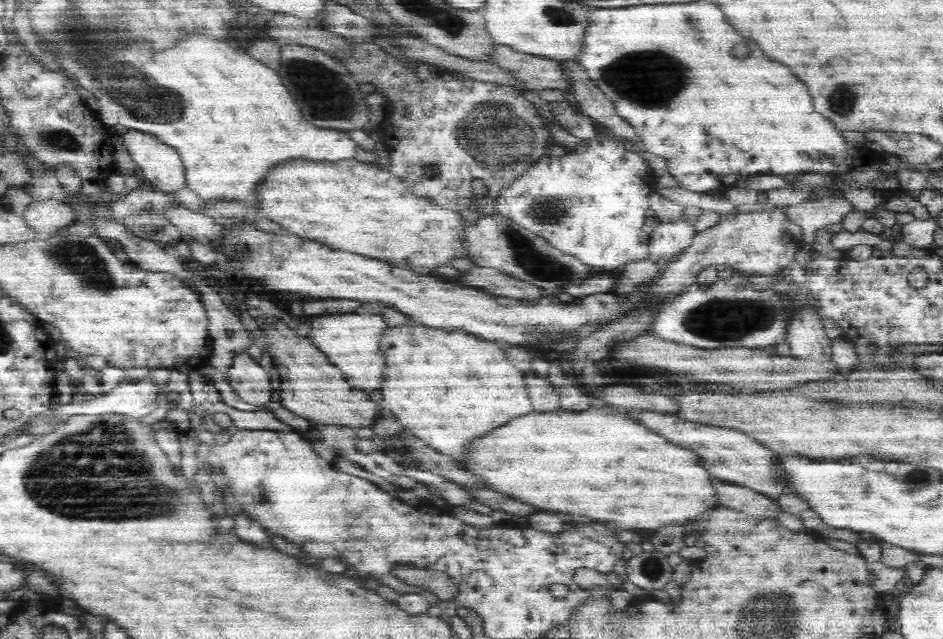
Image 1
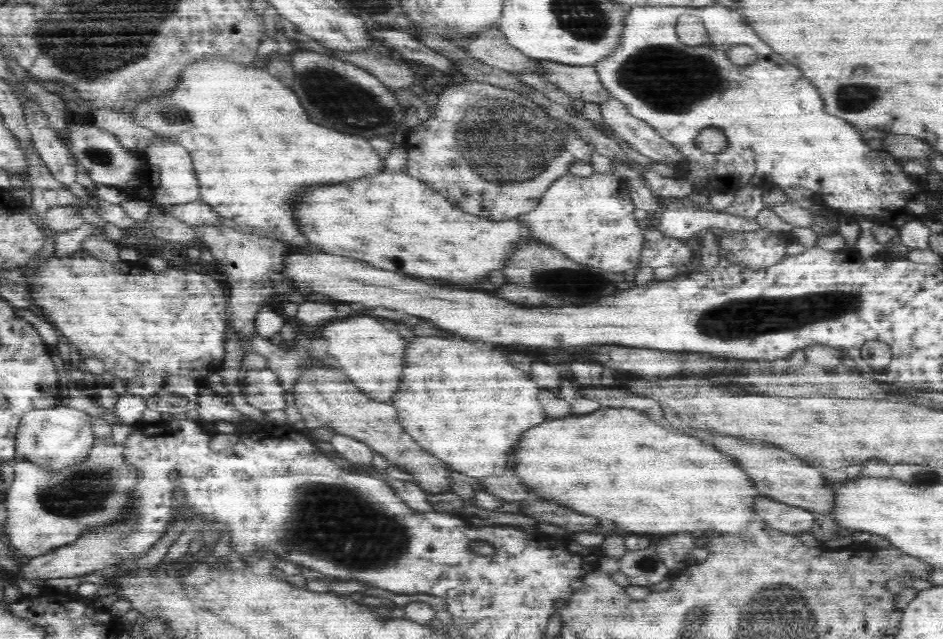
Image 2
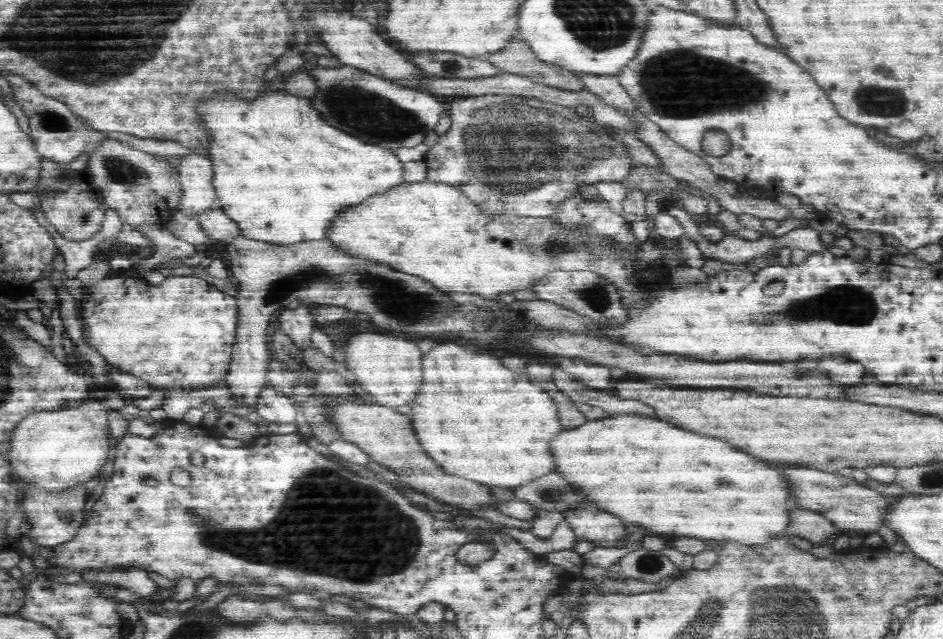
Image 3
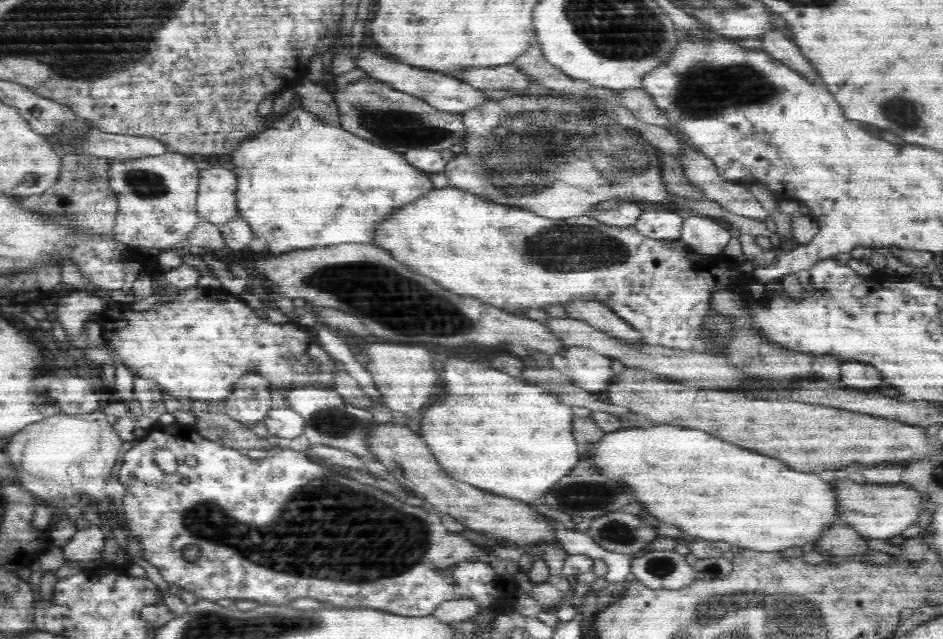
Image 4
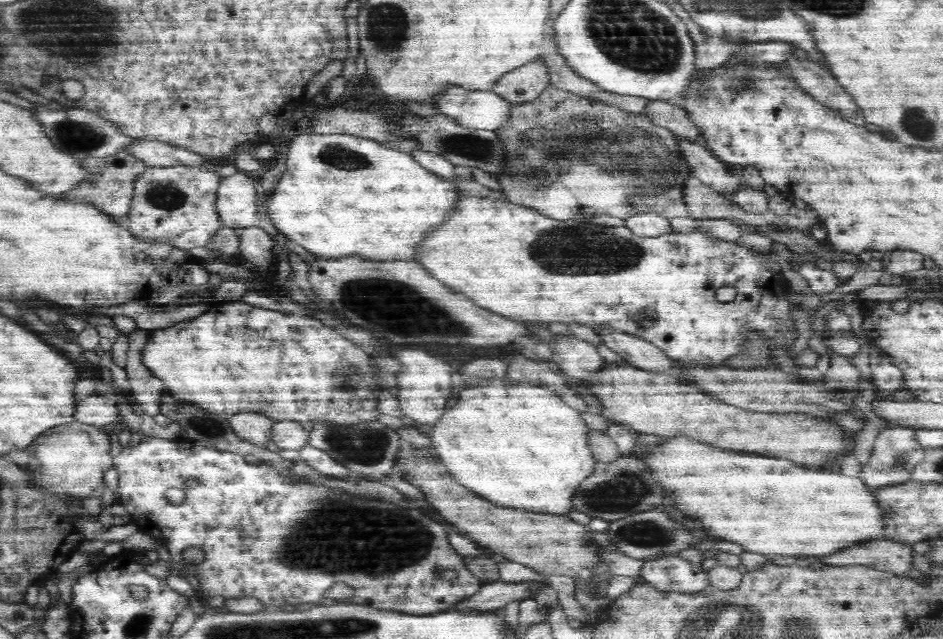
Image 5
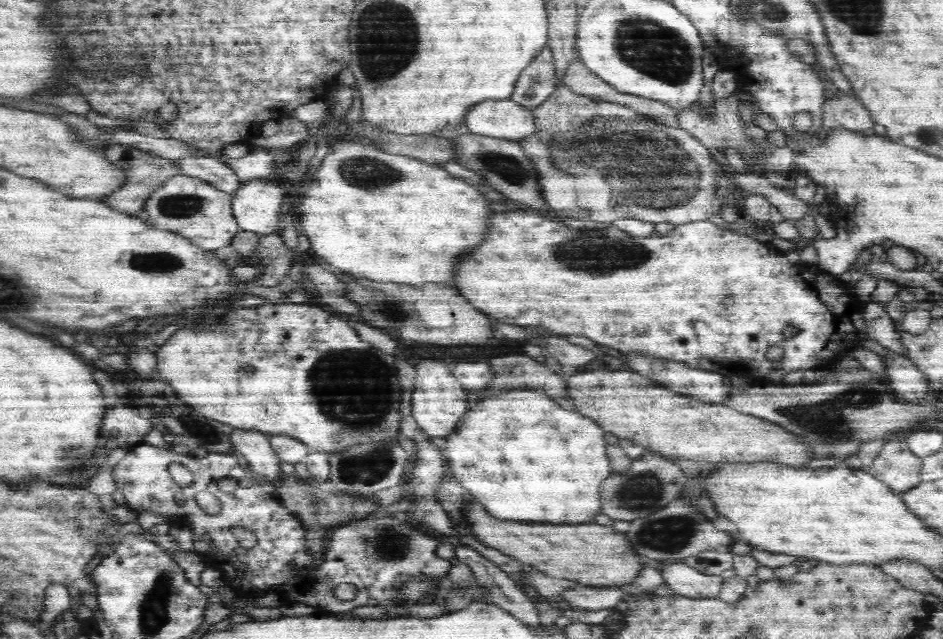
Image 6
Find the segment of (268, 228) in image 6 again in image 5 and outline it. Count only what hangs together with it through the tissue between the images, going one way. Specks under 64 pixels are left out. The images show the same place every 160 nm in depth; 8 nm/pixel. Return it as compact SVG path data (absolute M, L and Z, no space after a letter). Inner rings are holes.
M238 170L236 174L218 178L214 197L214 209L221 225L234 230L256 224L256 192L247 173Z

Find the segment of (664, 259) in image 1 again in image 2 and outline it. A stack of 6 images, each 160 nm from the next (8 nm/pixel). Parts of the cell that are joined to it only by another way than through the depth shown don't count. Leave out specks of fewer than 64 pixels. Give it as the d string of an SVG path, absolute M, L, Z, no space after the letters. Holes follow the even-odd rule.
M688 204L684 209L666 209L660 219L659 231L666 239L686 242L701 230L710 227L722 230L756 230L760 224L754 218L730 214L725 210L708 212Z

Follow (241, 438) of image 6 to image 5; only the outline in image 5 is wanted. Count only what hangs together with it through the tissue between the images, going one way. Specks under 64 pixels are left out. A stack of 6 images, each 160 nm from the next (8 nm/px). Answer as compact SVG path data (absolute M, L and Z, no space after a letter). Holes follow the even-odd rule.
M238 412L230 414L228 420L238 436L258 445L265 445L268 442L272 426L275 424L271 417L268 418L262 412Z

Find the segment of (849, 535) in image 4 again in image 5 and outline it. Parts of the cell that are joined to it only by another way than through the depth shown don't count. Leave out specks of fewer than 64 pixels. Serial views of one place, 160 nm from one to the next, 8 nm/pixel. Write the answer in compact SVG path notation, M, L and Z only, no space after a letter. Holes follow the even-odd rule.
M866 540L822 556L822 560L826 565L859 565L904 575L912 568L911 551L909 545L896 544L890 540Z

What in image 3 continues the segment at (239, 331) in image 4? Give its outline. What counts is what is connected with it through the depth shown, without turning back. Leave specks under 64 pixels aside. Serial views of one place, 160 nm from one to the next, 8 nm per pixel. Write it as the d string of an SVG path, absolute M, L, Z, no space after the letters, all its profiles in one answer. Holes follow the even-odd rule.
M111 270L108 276L95 282L86 283L76 278L78 293L84 296L80 314L82 335L87 344L96 348L114 370L130 372L158 388L198 388L224 380L234 344L234 298L195 275L170 276L158 286L134 276L128 270Z

